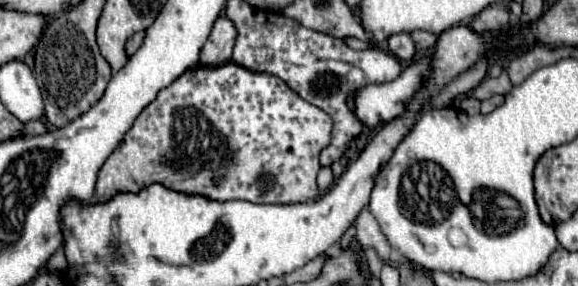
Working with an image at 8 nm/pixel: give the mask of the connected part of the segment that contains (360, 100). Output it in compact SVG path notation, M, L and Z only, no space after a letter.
M423 58L419 62L415 62L413 66L409 66L407 70L401 72L401 76L393 82L385 82L385 84L369 84L363 86L359 90L353 92L353 96L349 98L349 106L353 110L353 114L365 124L365 126L379 126L381 122L389 122L391 118L399 116L405 110L405 104L411 100L413 92L421 86L421 80L425 80L429 74L429 58Z

